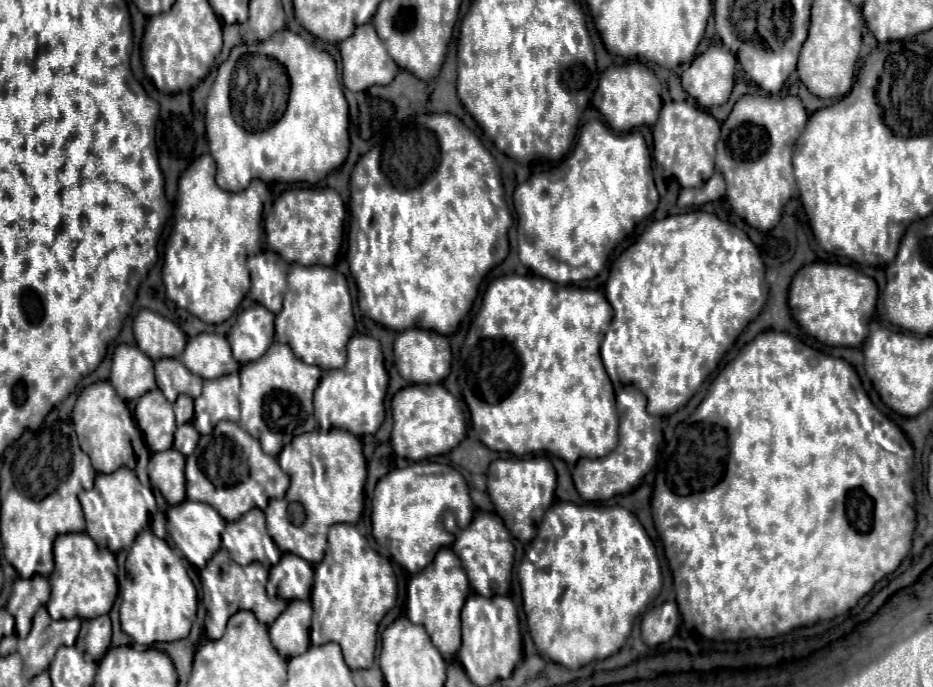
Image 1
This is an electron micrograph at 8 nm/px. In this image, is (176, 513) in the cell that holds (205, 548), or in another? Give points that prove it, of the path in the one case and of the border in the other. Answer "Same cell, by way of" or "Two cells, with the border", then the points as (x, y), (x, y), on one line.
Same cell, by way of (191, 532)

